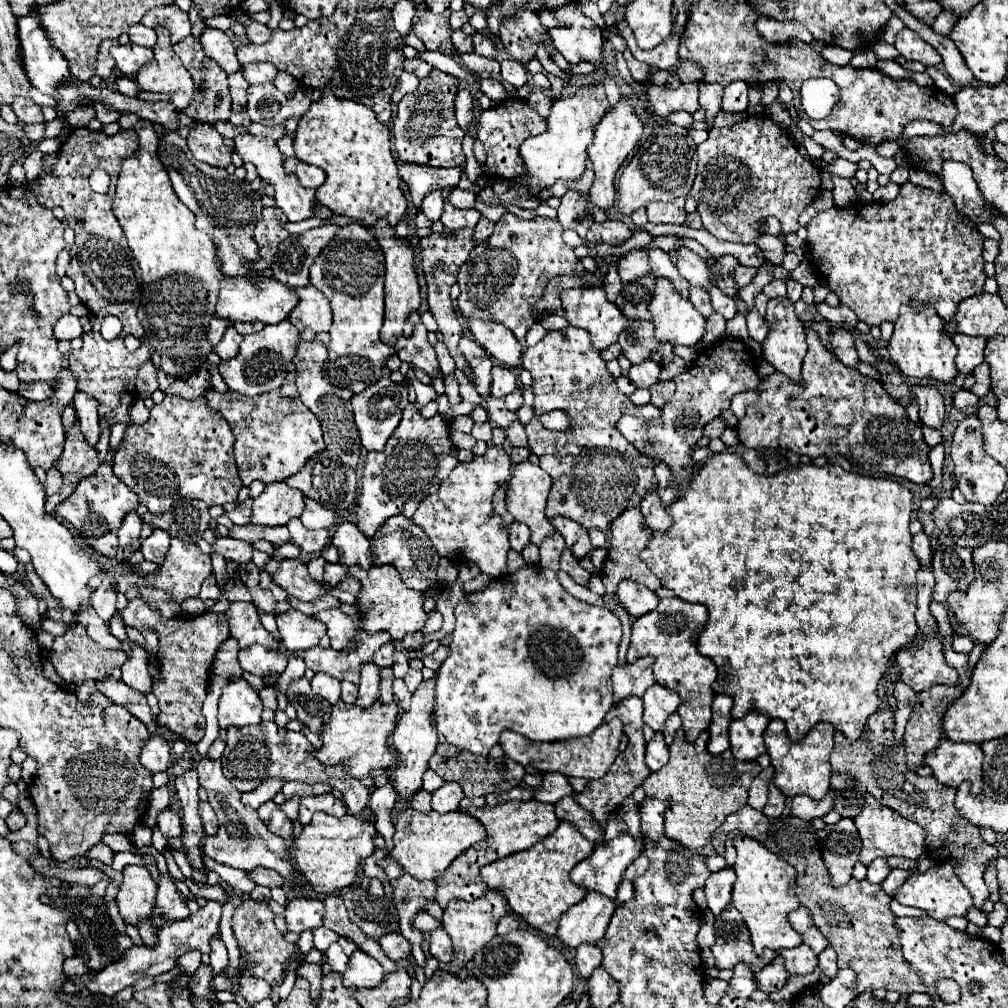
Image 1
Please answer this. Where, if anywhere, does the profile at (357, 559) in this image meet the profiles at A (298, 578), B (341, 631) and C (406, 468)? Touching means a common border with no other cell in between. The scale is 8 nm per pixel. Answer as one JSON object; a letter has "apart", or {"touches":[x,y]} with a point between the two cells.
{"A":"apart","B":"apart","C":{"touches":[360,530]}}

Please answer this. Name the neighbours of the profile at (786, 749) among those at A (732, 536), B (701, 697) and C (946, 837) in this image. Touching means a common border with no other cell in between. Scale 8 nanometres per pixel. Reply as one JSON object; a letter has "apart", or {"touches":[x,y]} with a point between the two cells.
{"A":{"touches":[806,733]},"B":"apart","C":{"touches":[832,751]}}

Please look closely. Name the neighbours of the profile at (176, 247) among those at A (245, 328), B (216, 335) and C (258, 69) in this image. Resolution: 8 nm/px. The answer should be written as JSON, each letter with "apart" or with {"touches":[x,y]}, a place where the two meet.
{"A":"apart","B":{"touches":[207,332]},"C":"apart"}

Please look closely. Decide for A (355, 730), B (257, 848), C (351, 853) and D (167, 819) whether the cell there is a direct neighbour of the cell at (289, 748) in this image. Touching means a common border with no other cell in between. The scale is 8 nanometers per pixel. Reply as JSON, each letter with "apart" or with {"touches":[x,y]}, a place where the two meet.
{"A":{"touches":[332,765]},"B":{"touches":[228,779]},"C":{"touches":[354,814]},"D":"apart"}

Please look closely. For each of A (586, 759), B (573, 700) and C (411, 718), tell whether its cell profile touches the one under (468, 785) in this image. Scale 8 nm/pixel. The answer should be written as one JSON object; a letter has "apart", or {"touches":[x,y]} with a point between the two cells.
{"A":{"touches":[514,760]},"B":{"touches":[465,750]},"C":{"touches":[431,756]}}

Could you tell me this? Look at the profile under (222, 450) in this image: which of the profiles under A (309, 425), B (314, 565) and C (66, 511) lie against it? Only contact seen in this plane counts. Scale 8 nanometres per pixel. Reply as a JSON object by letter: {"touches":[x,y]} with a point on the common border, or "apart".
{"A":{"touches":[231,433]},"B":"apart","C":{"touches":[124,483]}}

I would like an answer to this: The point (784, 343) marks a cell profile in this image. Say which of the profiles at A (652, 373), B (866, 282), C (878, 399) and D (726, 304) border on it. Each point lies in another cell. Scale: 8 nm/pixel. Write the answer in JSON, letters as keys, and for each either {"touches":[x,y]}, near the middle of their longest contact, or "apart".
{"A":"apart","B":"apart","C":{"touches":[801,366]},"D":"apart"}

